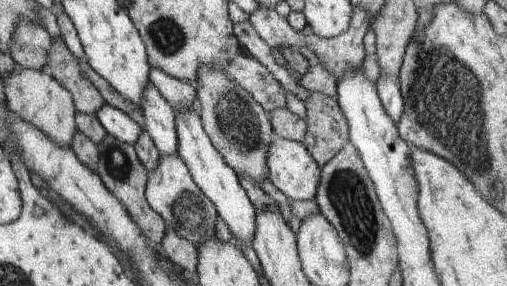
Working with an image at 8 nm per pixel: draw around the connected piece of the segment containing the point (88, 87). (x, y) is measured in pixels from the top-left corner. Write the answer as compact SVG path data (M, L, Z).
M52 39L44 68L69 90L76 111L95 114L106 103L86 75L87 63L75 57L63 39Z

